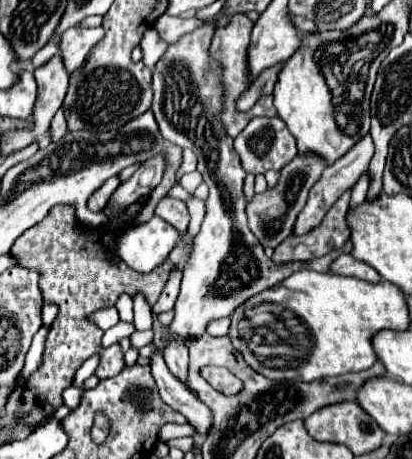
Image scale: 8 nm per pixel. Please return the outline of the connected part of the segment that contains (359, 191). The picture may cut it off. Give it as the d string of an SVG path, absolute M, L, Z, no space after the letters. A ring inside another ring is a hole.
M368 171L358 179L358 183L354 185L352 189L352 199L350 199L350 207L356 207L360 205L364 199L366 199L366 193L368 193Z

